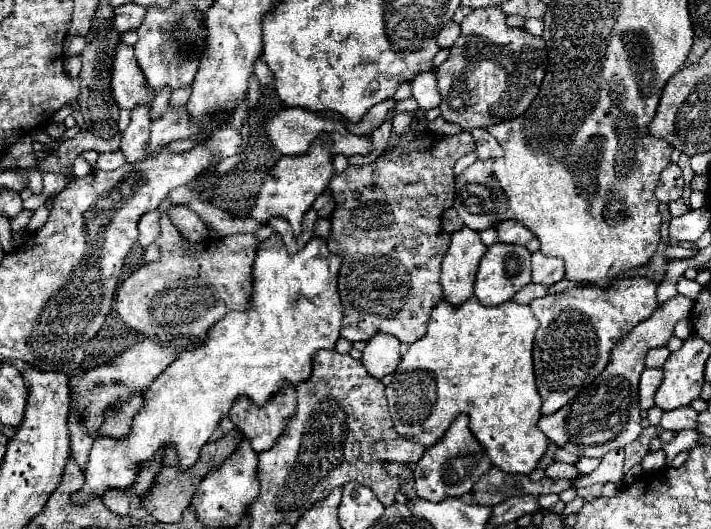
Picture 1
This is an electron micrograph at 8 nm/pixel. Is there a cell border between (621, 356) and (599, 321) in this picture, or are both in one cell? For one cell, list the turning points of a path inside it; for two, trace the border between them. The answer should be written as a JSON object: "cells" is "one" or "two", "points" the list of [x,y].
{"cells":"two","points":[[561,408],[596,380],[596,377],[608,366],[613,346],[630,333],[632,329],[635,329],[636,325],[649,319],[659,306]]}

